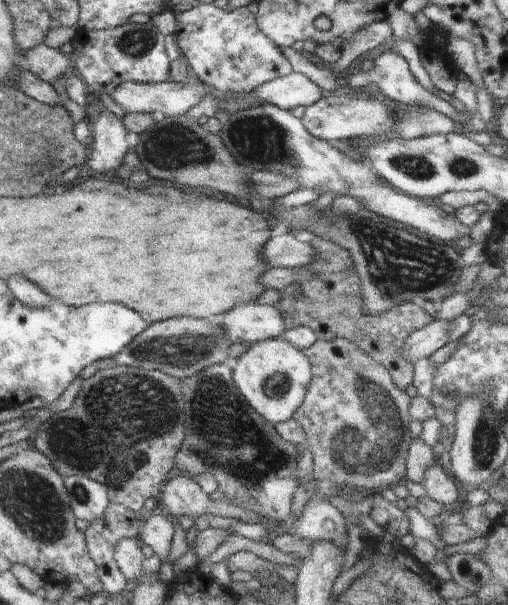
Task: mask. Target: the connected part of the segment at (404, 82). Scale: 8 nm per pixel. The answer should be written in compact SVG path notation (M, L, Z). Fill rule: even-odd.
M394 50L382 52L382 54L374 56L371 60L372 70L362 71L356 74L356 78L352 78L352 75L346 76L346 80L344 81L346 91L354 91L356 90L356 86L368 86L368 84L370 84L372 88L382 90L382 96L384 96L384 98L390 98L390 100L388 100L389 103L400 107L404 106L404 108L432 108L432 110L444 114L444 116L447 116L456 124L462 125L469 122L468 118L470 118L470 116L468 116L468 114L464 114L464 112L460 112L460 110L454 110L452 103L438 98L432 90L429 91L418 83L412 72L410 72L406 59L404 59L400 53ZM350 86L354 86L354 88L350 88Z

